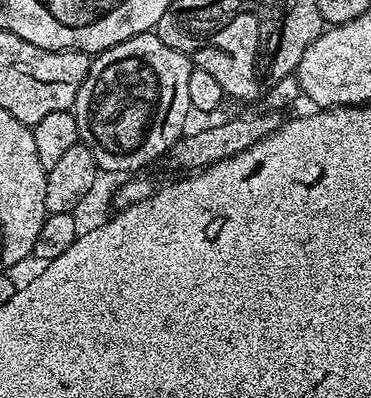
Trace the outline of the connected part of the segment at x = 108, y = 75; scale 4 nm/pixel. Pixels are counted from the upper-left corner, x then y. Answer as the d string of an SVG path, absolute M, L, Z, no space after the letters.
M153 31L140 33L115 47L104 49L90 60L89 74L83 87L79 87L79 95L71 112L77 120L78 134L90 133L105 148L93 149L98 170L133 175L144 170L141 169L144 165L149 165L152 161L160 162L164 158L165 152L187 129L185 120L191 116L187 86L194 67L184 53L167 47L167 43L163 43L163 39L159 39Z

